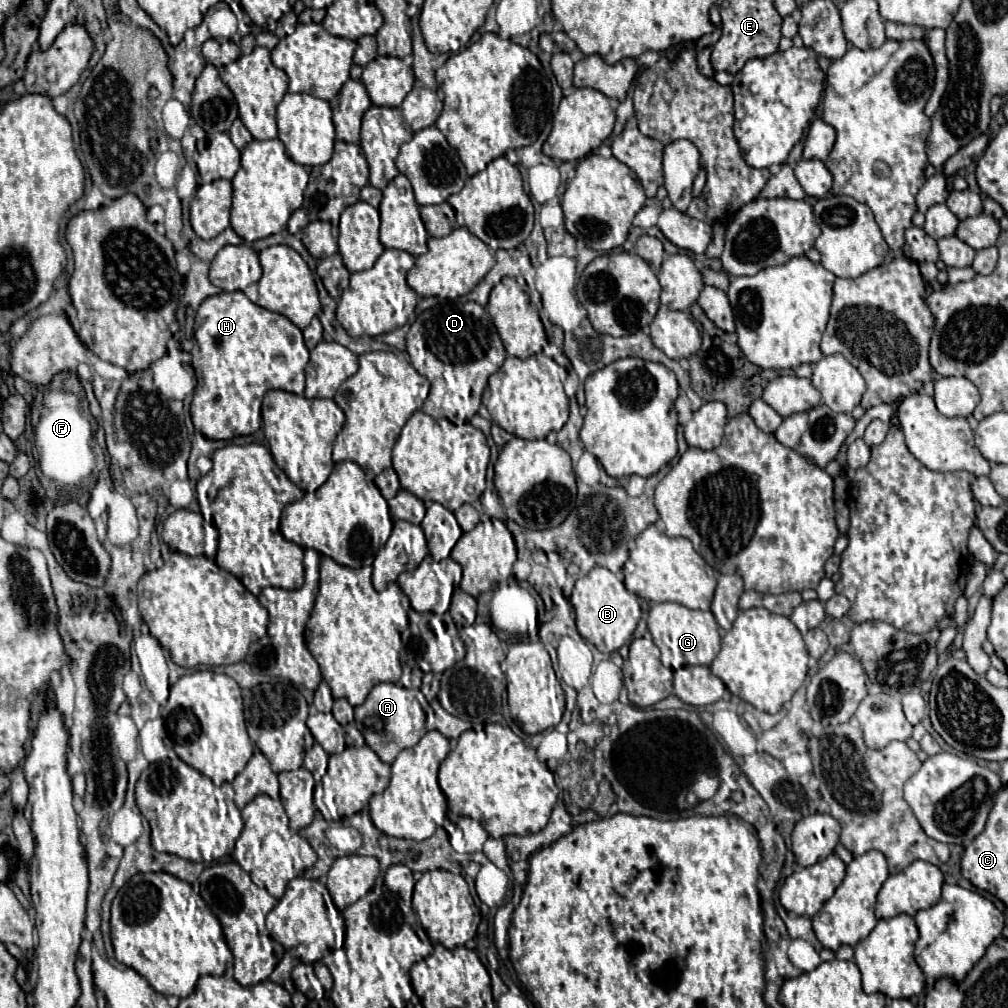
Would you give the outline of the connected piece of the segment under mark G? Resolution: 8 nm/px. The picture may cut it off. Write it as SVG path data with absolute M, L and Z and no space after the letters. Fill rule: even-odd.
M657 603L649 611L647 625L655 645L661 649L661 661L671 673L687 665L711 665L713 657L721 649L719 625L713 621L711 611L693 611L679 603Z

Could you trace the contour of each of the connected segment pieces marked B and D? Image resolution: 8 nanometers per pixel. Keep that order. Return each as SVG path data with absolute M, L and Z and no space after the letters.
M605 567L591 569L589 575L581 577L575 583L571 603L575 607L575 621L579 634L585 637L585 641L593 643L601 653L613 653L621 645L629 643L641 617L638 596L627 591L623 581L617 579Z
M473 301L439 303L415 319L407 333L406 345L411 365L430 382L422 410L435 419L447 417L455 425L469 423L481 405L481 393L487 385L487 377L495 373L505 359L503 343L483 307Z

